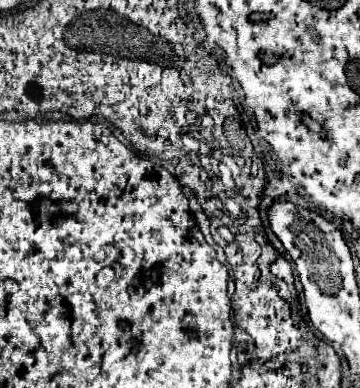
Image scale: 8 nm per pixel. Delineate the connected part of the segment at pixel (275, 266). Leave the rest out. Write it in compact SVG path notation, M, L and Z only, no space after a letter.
M276 259L276 261L272 261L272 264L270 265L270 271L272 275L276 275L276 277L282 277L282 279L286 281L286 285L288 285L288 289L291 292L296 292L294 286L293 269L286 259Z

